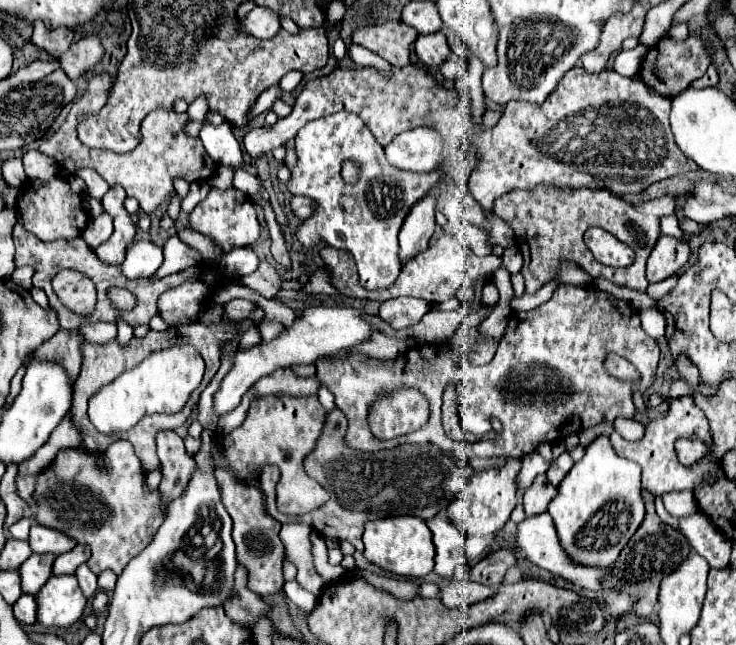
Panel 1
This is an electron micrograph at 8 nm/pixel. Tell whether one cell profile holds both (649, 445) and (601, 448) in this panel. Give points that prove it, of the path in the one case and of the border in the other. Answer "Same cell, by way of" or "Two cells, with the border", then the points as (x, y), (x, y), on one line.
Two cells, with the border (610, 436), (611, 445), (617, 455), (630, 459), (641, 466), (642, 490)

